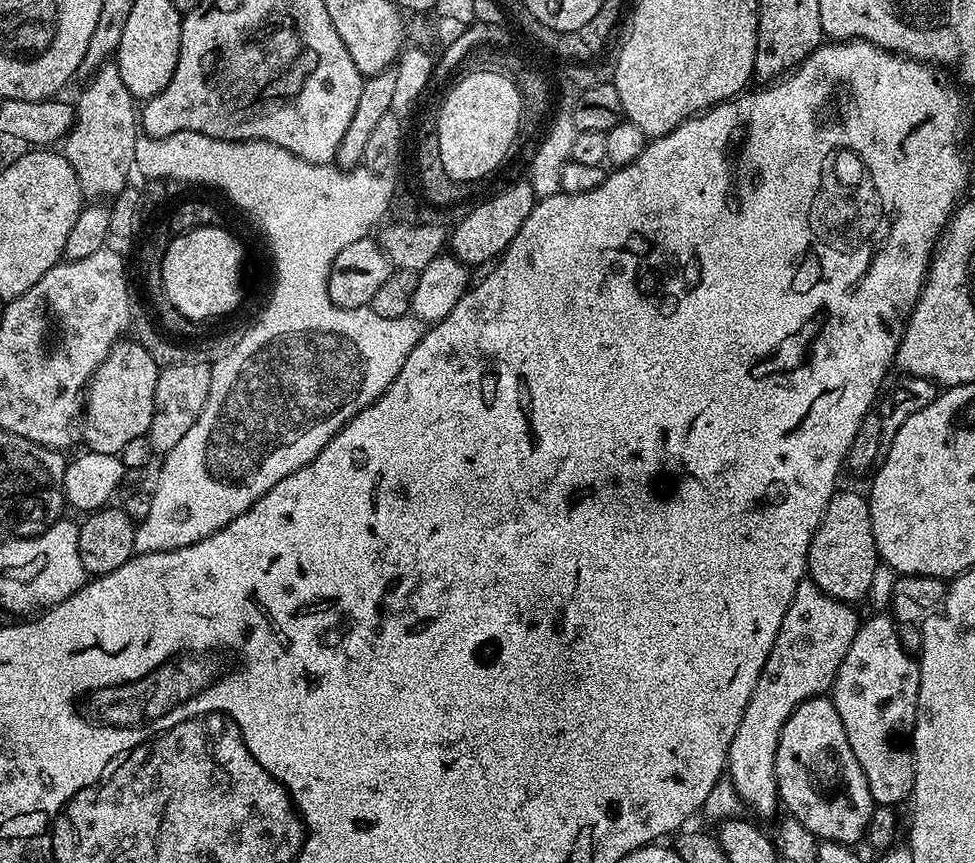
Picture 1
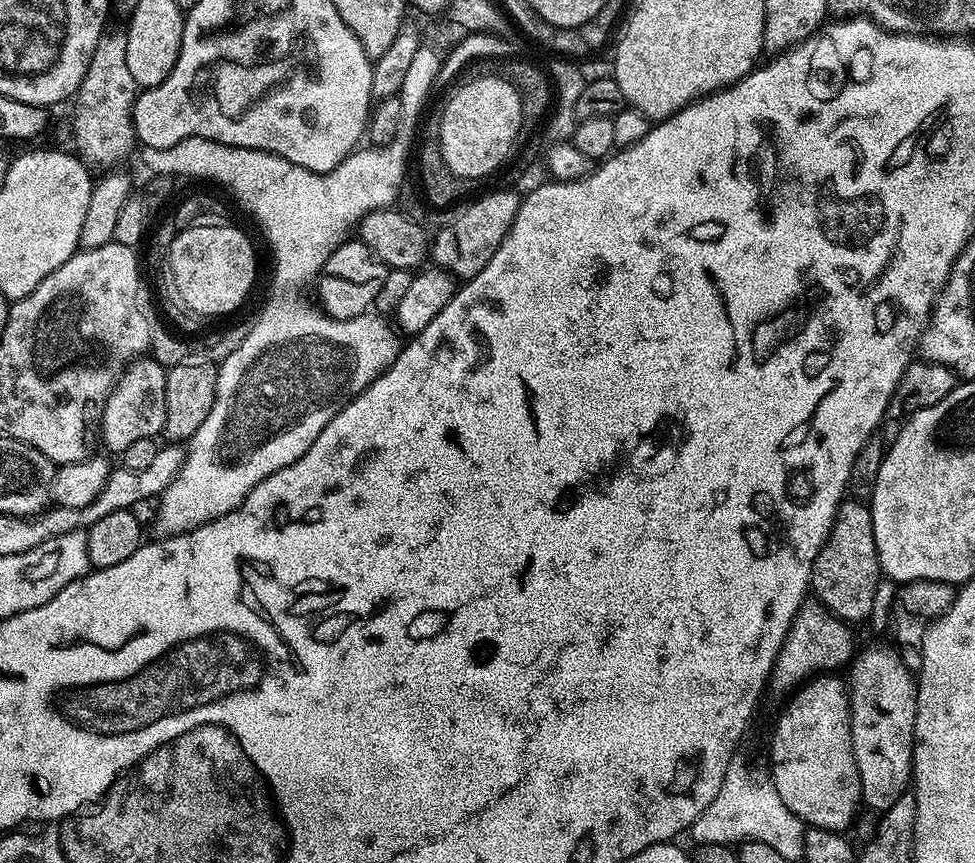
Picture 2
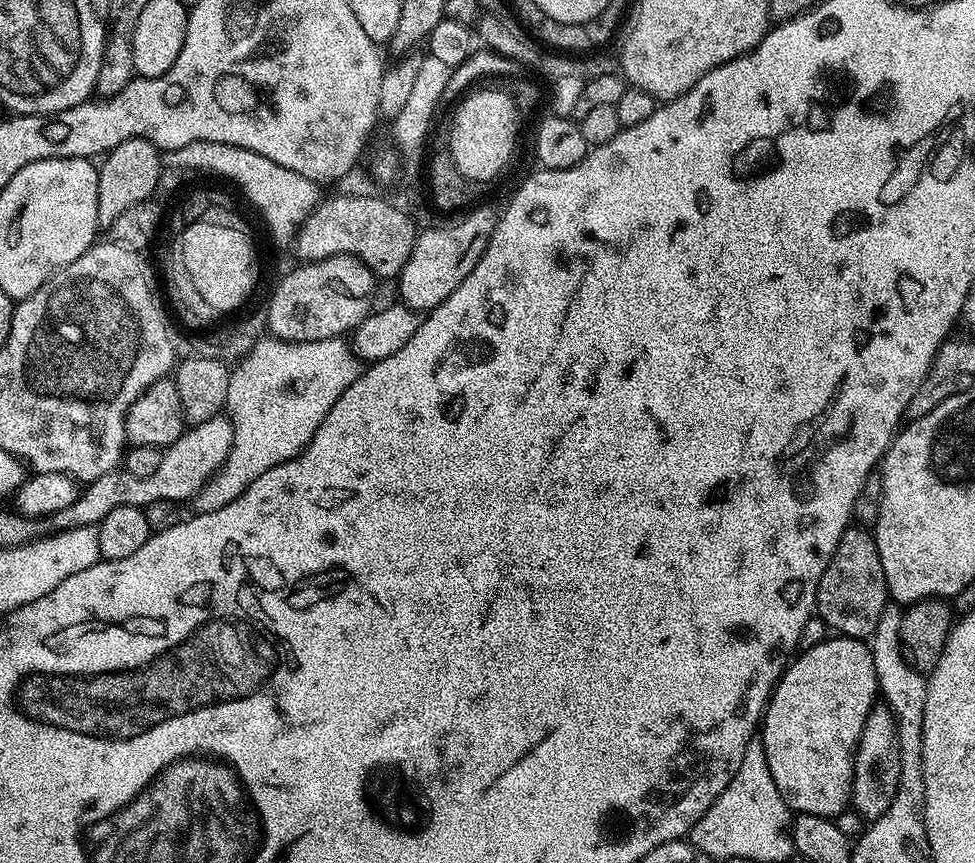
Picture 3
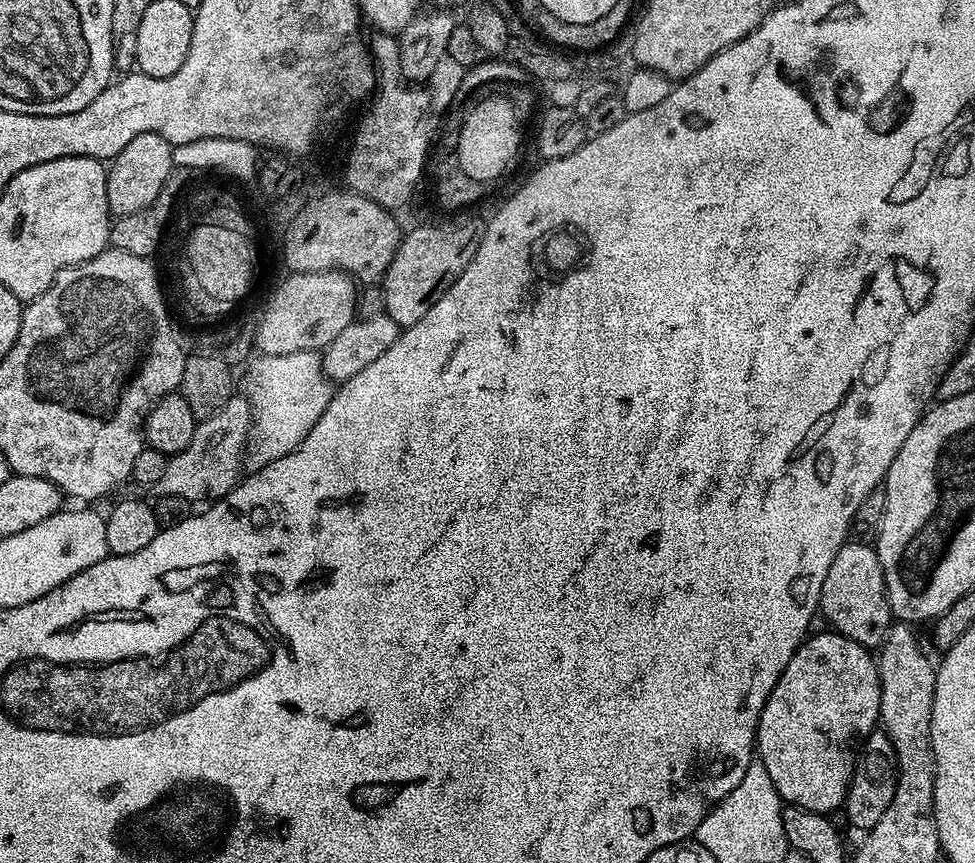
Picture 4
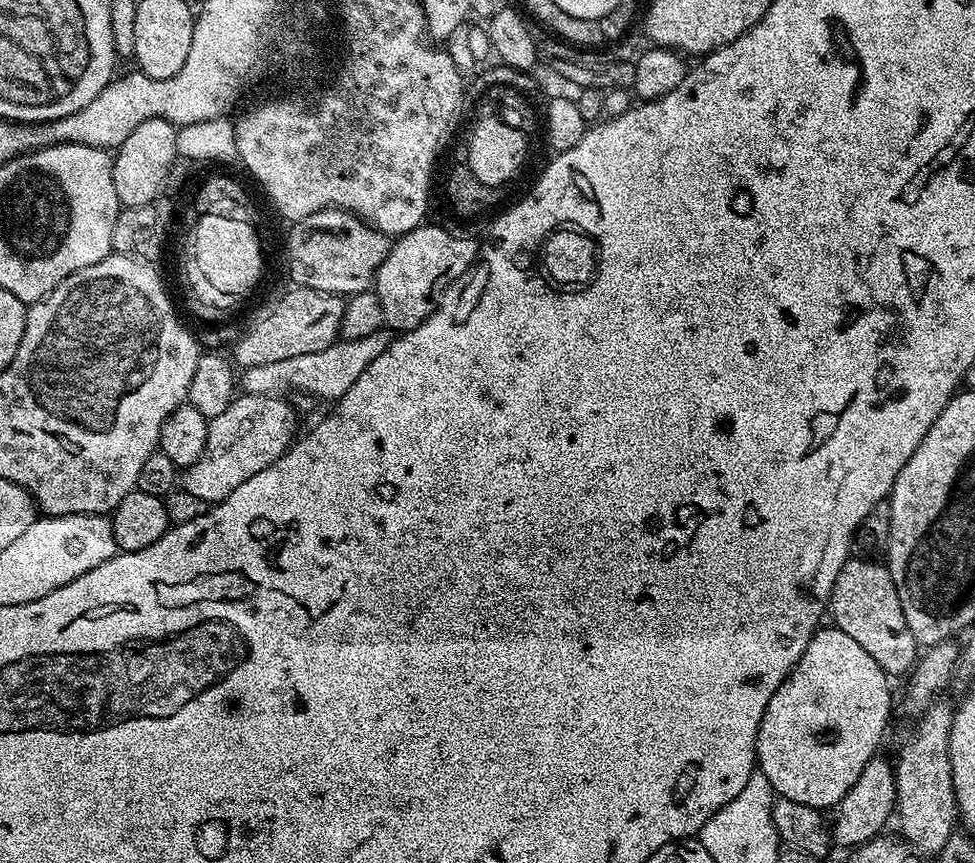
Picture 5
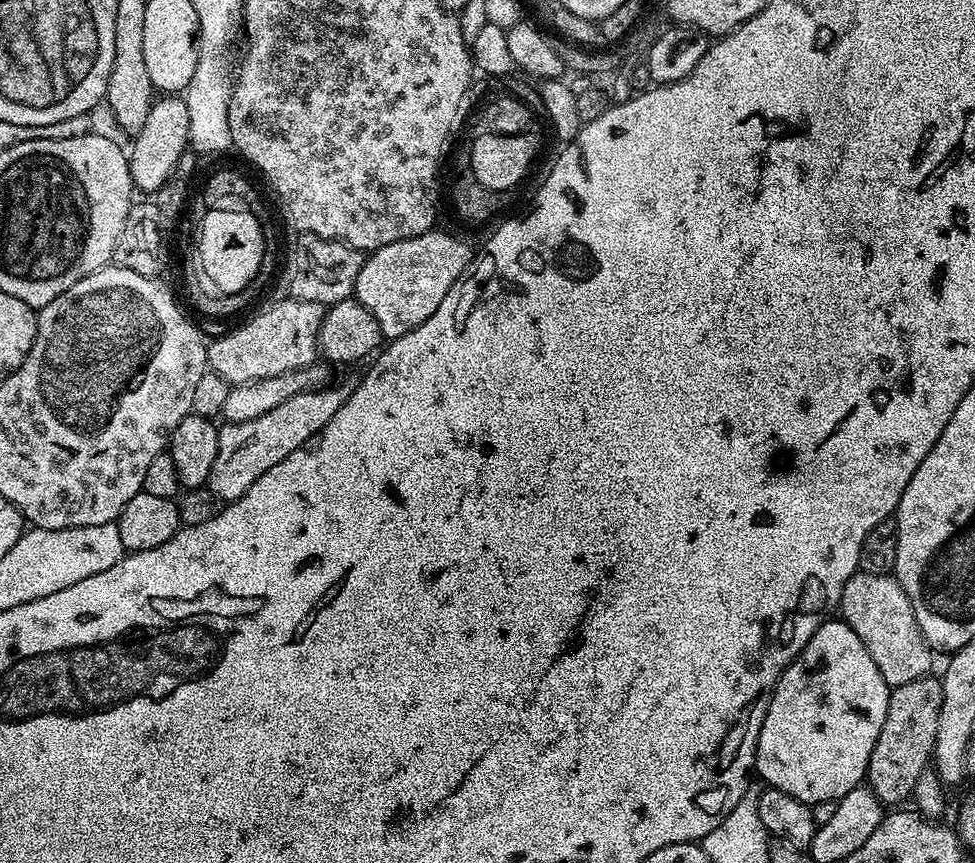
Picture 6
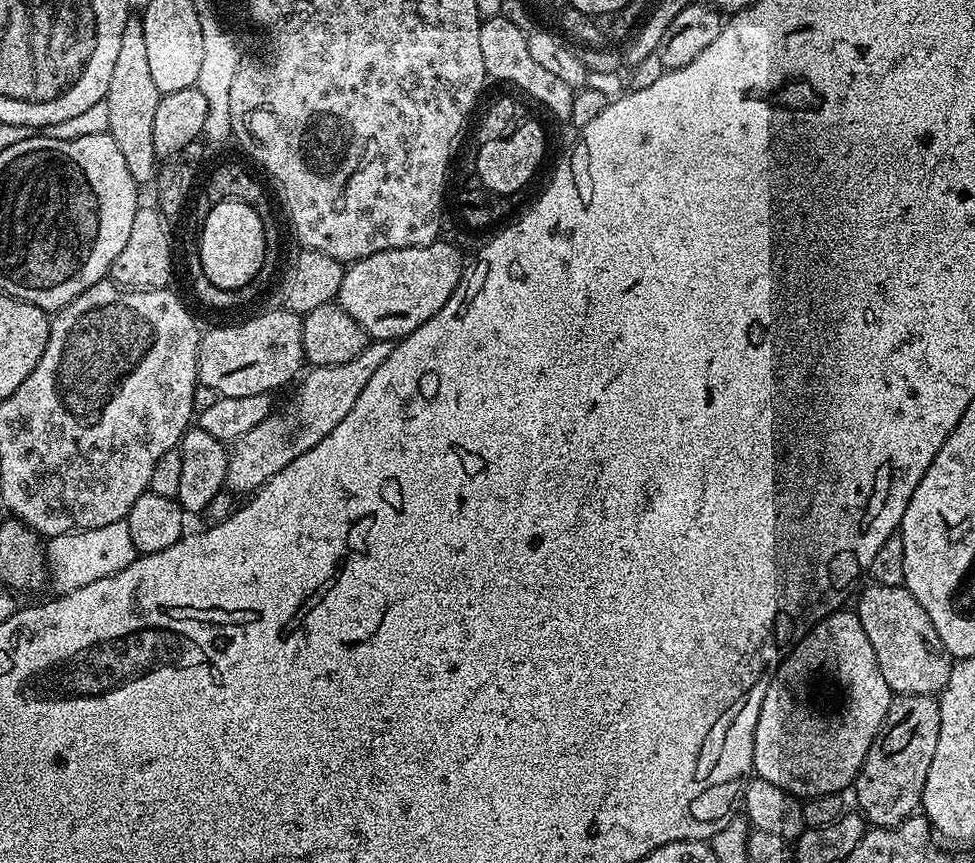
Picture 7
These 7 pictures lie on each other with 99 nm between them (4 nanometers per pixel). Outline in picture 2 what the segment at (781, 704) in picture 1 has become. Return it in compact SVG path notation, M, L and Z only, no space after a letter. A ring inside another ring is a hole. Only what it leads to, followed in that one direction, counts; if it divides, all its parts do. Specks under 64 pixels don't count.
M806 602L798 610L792 629L786 634L782 650L778 650L778 658L772 667L771 683L791 689L823 670L838 670L836 668L848 658L850 660L857 651L856 644L852 641L852 632L848 628L851 627L828 611L823 604Z

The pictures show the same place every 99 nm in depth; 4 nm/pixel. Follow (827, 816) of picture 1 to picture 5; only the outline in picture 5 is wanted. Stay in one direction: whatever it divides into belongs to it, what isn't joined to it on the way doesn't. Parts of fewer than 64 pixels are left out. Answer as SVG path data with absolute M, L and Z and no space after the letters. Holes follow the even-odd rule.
M834 626L821 627L814 633L802 654L802 658L792 667L792 673L781 682L778 690L774 690L774 698L770 698L770 702L762 714L762 722L756 735L758 771L766 774L773 793L779 799L802 802L802 806L821 810L835 809L841 798L850 790L850 786L854 786L854 782L858 782L858 774L862 774L866 762L870 762L870 758L881 751L880 739L883 738L884 731L888 728L888 715L892 712L892 692L888 689L888 683L890 683L888 673L882 670L882 666L878 666L878 662L874 662L874 658L870 658L870 654L866 654L866 650L862 650L862 646L858 646L858 642L854 642L854 638L850 638L850 634L842 634L842 630L838 630Z

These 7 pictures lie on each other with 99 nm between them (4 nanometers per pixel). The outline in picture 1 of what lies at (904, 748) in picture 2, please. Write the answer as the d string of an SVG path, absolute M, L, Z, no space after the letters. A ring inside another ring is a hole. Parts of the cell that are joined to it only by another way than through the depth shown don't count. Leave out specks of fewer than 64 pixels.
M872 615L876 616L865 619L854 634L854 642L850 642L850 650L846 658L842 658L842 666L832 683L830 698L838 710L838 718L842 718L842 726L846 726L850 750L854 750L858 766L862 766L862 774L866 774L873 805L900 806L903 800L905 803L911 797L914 786L914 760L910 741L916 725L920 665L913 653L900 641L900 633L897 632L896 622L891 615Z

